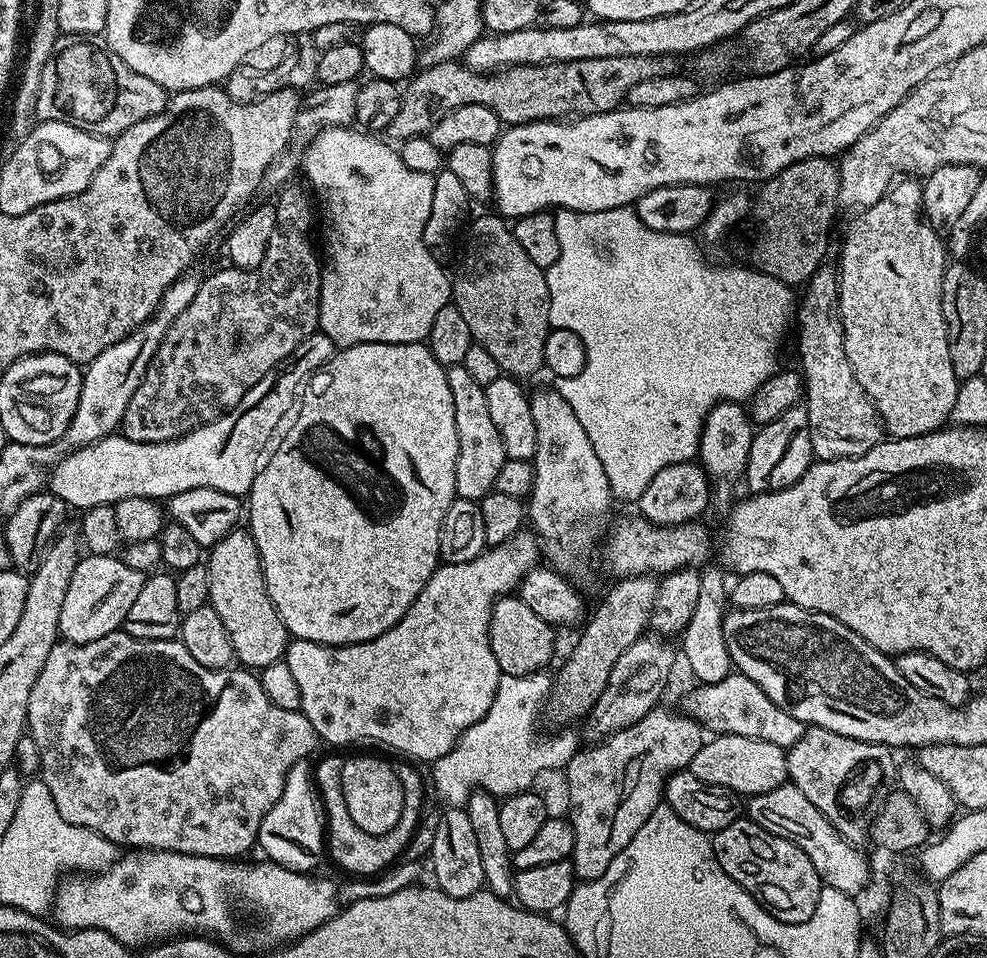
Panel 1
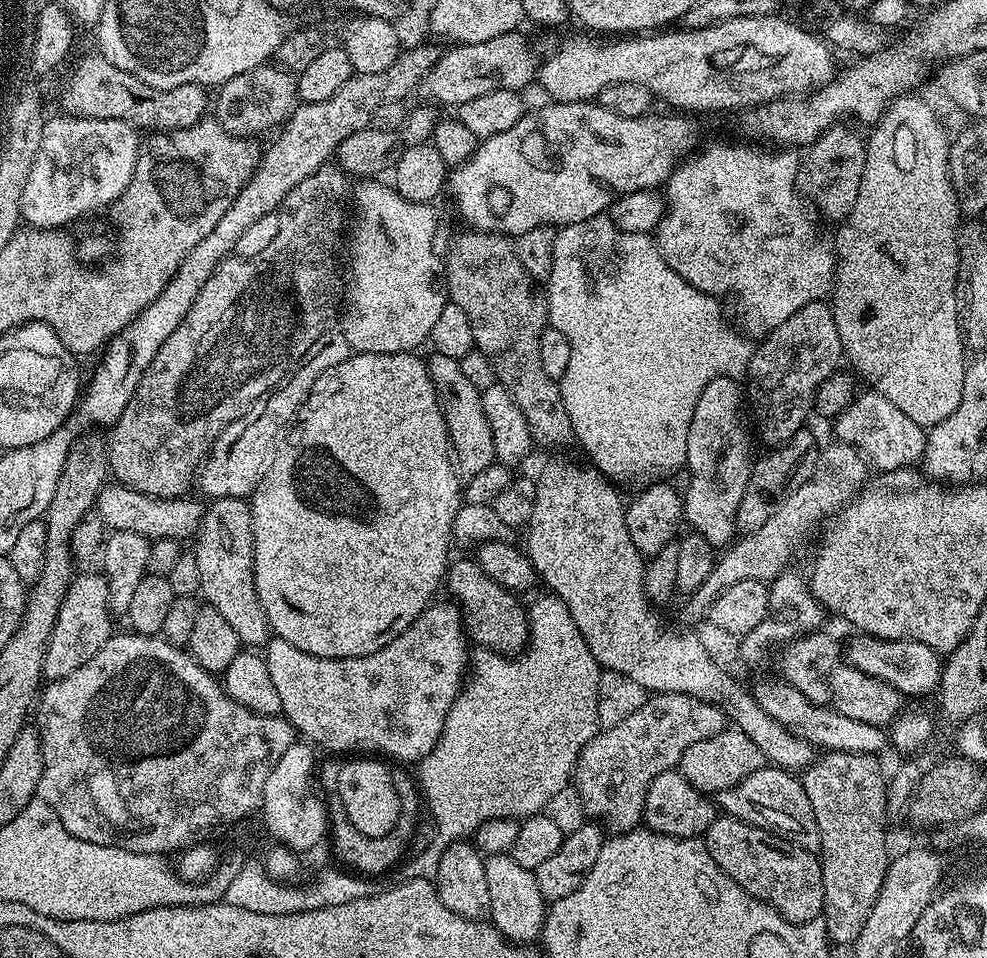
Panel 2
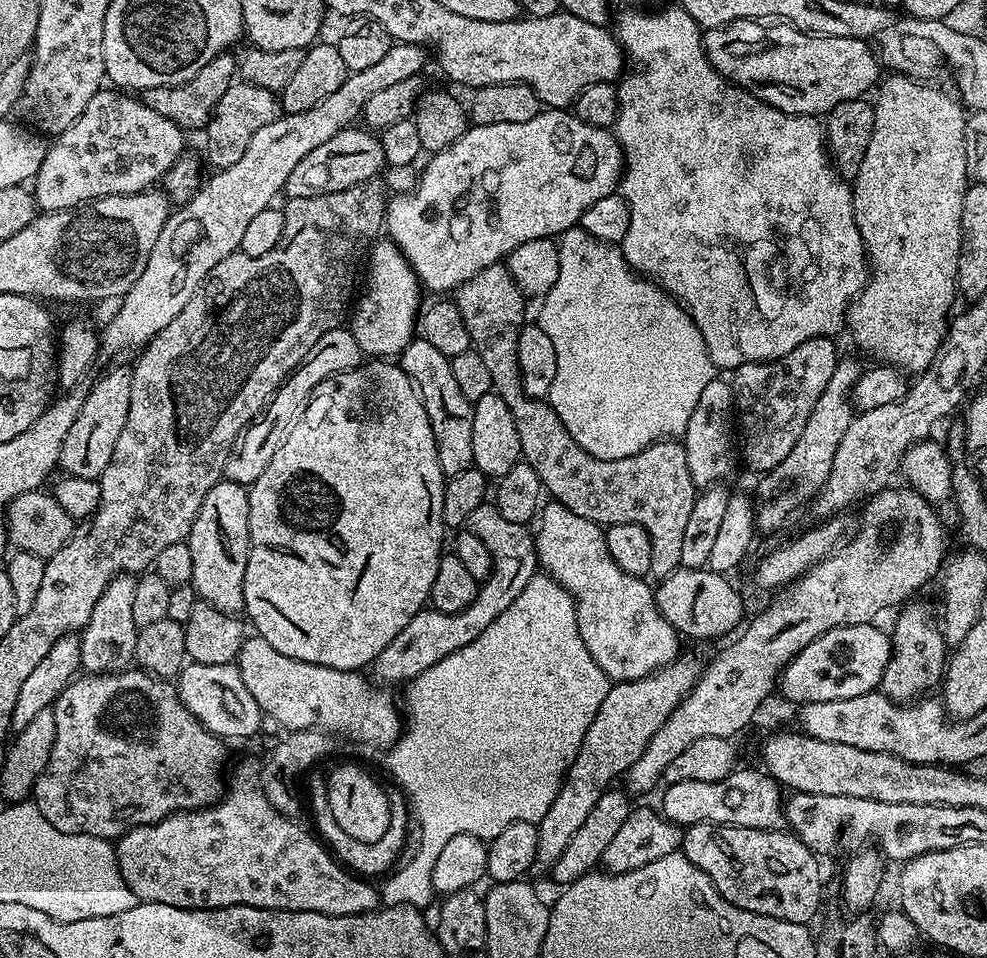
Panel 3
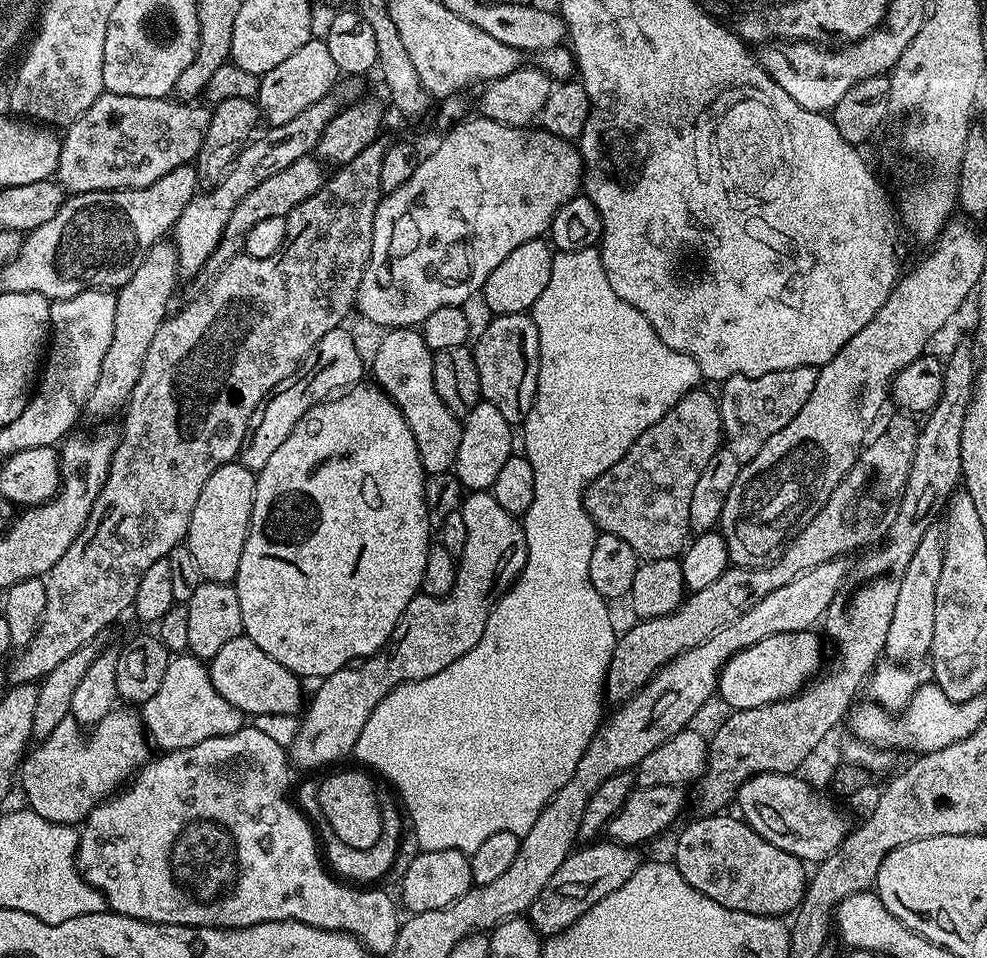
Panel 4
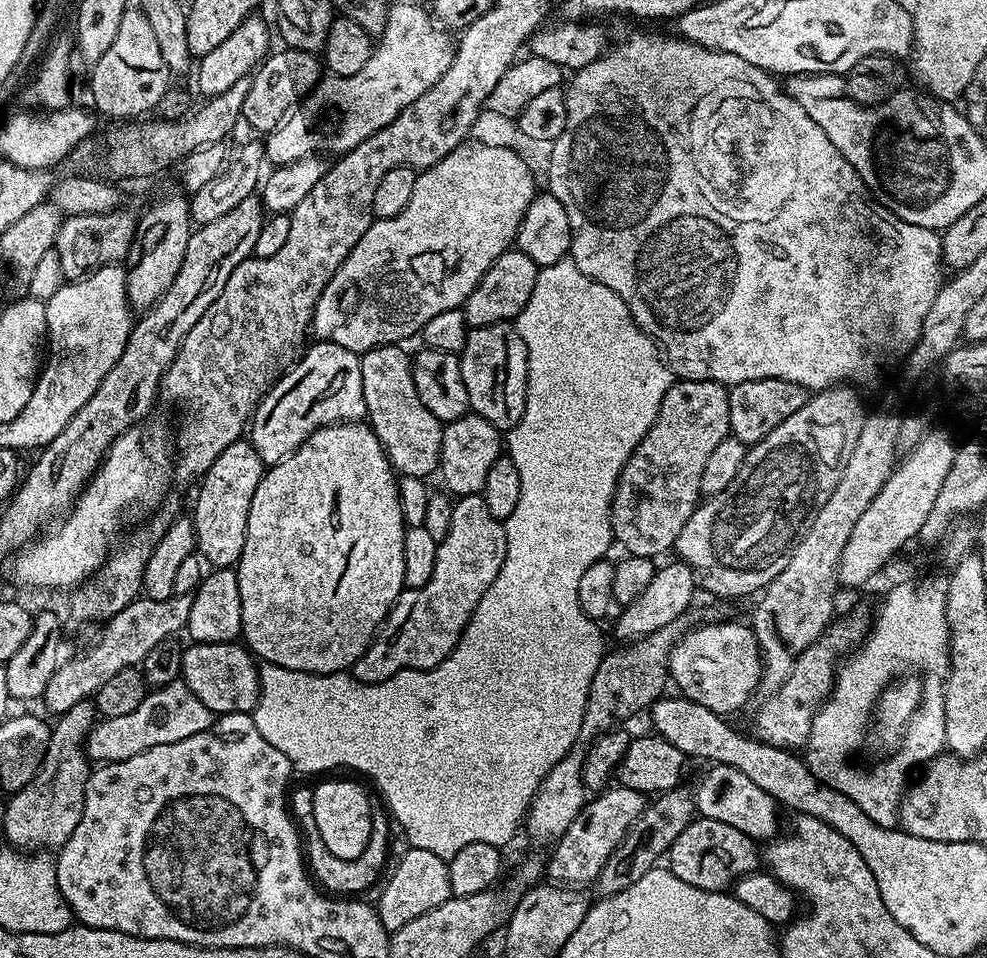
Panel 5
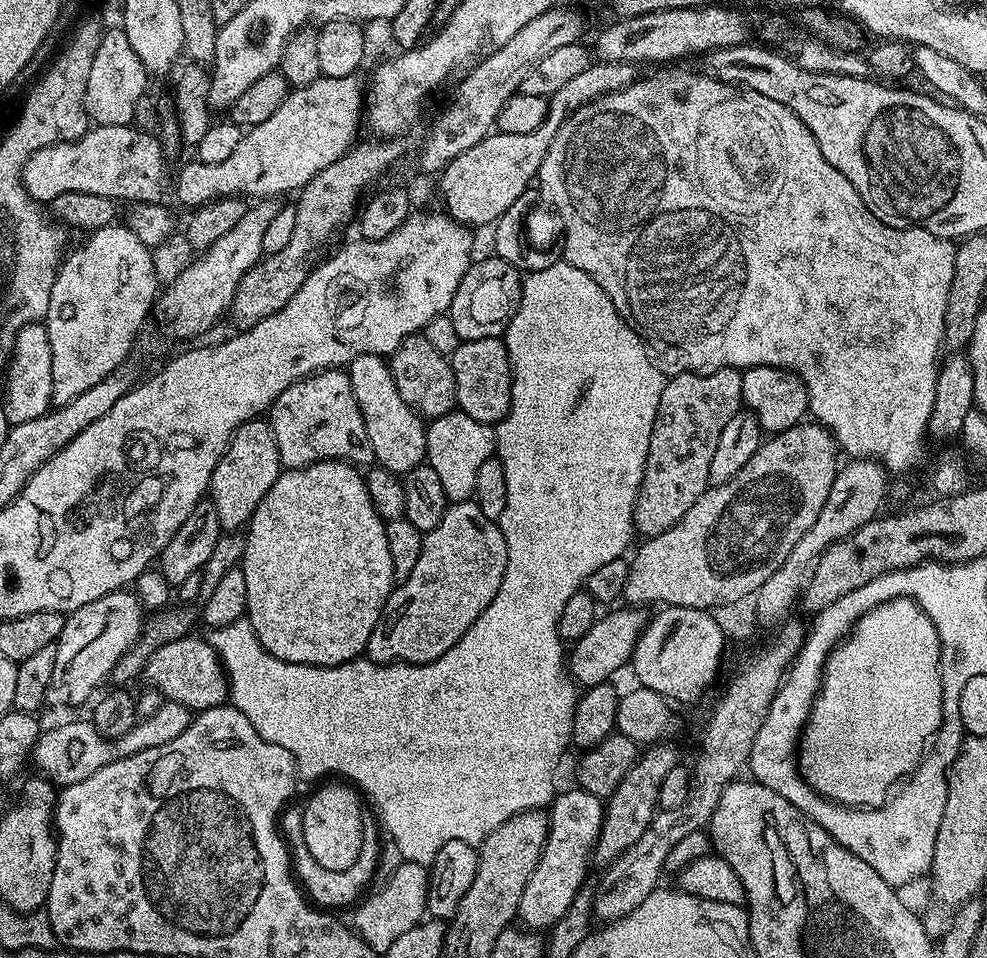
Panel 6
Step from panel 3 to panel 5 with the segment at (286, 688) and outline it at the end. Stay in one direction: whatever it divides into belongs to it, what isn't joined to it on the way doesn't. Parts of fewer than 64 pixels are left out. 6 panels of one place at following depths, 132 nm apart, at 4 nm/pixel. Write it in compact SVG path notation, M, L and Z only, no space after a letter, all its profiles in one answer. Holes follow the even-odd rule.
M192 642L187 646L189 648L183 649L184 657L180 674L184 684L190 686L190 690L194 690L198 698L202 698L203 704L213 714L251 713L260 697L260 673L257 661L250 655L249 649L236 642L231 644Z

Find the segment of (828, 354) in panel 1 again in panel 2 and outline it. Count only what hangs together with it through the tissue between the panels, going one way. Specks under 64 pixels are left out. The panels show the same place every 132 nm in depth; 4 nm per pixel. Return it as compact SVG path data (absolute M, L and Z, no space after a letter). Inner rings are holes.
M867 390L855 397L852 403L839 412L835 417L835 439L842 444L849 444L855 448L865 461L877 473L893 472L898 468L910 468L919 465L919 460L926 456L928 433L925 428L918 426L894 402L887 400L875 390ZM876 467L876 468L875 468Z

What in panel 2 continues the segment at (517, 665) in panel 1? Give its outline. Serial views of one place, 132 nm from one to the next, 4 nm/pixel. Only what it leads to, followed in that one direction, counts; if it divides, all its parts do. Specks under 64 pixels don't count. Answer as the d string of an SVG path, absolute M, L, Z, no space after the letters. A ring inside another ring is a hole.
M453 559L446 573L446 592L454 598L460 609L460 622L464 626L465 637L476 648L488 648L500 656L515 657L523 652L528 644L528 613L525 605L520 605L521 597L515 592L506 590L490 578L476 564L475 559Z

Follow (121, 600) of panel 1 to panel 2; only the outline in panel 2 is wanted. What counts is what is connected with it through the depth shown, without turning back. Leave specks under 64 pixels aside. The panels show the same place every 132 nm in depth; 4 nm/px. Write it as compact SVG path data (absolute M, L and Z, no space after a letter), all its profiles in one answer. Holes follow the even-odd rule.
M77 575L68 588L54 622L54 630L50 634L50 642L44 655L43 679L48 682L61 680L90 662L90 658L94 658L94 654L98 654L109 636L113 635L112 619L114 613L108 607L108 584L103 575Z

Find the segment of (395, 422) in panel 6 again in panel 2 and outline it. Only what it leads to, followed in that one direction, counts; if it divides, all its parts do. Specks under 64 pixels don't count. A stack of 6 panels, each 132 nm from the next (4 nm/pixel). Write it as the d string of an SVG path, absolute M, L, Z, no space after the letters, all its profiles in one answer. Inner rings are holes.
M432 352L429 357L426 360L428 373L434 382L436 397L440 400L440 409L446 422L451 455L454 457L454 463L461 477L467 478L473 476L474 474L480 473L481 470L486 470L486 466L496 463L494 438L490 435L490 422L486 422L486 414L482 411L482 398L480 397L482 390L478 386L473 386L462 375L462 366L459 360L446 358L446 354L438 354L437 352Z

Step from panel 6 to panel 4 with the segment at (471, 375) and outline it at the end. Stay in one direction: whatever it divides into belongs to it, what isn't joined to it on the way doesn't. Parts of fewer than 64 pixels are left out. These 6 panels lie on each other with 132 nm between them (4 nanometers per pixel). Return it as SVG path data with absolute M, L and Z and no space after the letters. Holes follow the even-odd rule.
M528 312L493 315L491 319L481 330L476 344L474 340L480 395L483 403L494 406L502 414L502 418L506 418L506 422L520 426L530 414L530 406L534 406L538 386L538 326L534 326Z

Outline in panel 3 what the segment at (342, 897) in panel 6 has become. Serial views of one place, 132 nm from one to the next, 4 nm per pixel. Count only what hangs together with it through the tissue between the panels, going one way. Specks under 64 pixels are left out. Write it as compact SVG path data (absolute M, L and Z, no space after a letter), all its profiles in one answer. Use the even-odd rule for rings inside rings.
M313 771L306 780L306 792L312 795L312 816L316 819L315 831L319 839L330 849L333 856L349 872L361 878L373 878L372 876L383 877L393 871L396 860L403 850L404 836L407 834L407 822L410 817L410 805L403 792L392 790L388 792L390 802L390 826L386 834L378 842L358 842L334 822L334 813L330 810L330 798L328 797L328 781L322 771ZM313 775L313 776L312 776ZM312 776L312 777L311 777ZM309 779L309 780L308 780ZM320 831L320 832L319 832ZM384 872L384 873L383 873Z

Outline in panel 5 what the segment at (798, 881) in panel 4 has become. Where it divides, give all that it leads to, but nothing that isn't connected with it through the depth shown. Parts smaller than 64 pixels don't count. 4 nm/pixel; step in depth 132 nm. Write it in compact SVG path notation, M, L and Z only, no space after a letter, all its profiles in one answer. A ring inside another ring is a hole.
M703 818L693 819L692 823L674 838L674 846L666 857L667 867L682 882L690 882L690 886L698 886L698 890L707 892L723 892L731 889L737 880L757 871L762 856L756 853L757 841L751 840L742 830L734 830L734 826L726 826L726 822L714 822Z

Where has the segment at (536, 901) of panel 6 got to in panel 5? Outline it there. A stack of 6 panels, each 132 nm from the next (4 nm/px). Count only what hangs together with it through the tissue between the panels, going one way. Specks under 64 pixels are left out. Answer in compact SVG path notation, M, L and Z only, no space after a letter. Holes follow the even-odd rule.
M612 786L601 794L593 795L574 818L574 822L570 822L566 834L555 841L556 849L553 850L552 857L546 860L547 879L560 886L591 885L600 877L602 866L606 866L606 858L610 858L618 842L622 842L645 807L645 793L623 786Z

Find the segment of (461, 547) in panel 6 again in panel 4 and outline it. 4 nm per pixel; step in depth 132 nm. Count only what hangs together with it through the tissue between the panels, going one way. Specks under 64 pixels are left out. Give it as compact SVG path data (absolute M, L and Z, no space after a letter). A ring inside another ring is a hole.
M469 491L463 497L459 514L466 526L466 546L458 558L456 580L451 590L445 596L425 596L417 594L406 606L398 626L392 632L392 639L372 656L361 659L355 666L338 670L334 674L323 677L312 696L312 705L303 713L299 721L296 737L290 745L290 760L300 768L320 768L323 764L332 764L344 755L351 753L358 742L358 734L362 734L362 726L374 714L374 706L390 694L390 690L399 684L413 684L416 680L430 678L438 674L438 670L446 670L450 662L462 658L474 646L478 646L478 638L482 638L482 630L486 630L486 618L493 604L504 595L515 580L520 577L520 571L526 564L526 534L523 523L517 517L511 516L492 497L491 491Z

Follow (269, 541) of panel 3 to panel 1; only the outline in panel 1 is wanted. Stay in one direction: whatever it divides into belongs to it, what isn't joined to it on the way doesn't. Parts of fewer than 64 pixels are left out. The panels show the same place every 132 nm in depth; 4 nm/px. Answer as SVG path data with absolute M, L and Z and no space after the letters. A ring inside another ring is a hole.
M424 342L355 344L339 349L335 356L324 363L324 367L312 373L303 389L295 416L287 425L274 458L270 458L262 474L254 478L254 486L246 497L246 524L248 520L247 527L258 546L268 597L276 608L276 613L282 618L289 637L319 644L370 642L378 638L378 634L386 634L390 626L404 617L406 610L410 610L414 598L422 594L422 586L430 582L442 560L442 522L446 518L446 510L450 510L453 500L457 499L454 466L458 462L458 430L454 426L454 398L450 395L448 373L445 365L434 358Z

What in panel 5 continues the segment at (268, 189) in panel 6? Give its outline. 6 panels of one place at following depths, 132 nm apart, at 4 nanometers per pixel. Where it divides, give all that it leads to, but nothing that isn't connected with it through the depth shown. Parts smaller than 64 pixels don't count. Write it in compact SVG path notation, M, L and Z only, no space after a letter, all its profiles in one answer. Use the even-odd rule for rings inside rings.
M393 3L388 10L386 30L375 41L370 58L358 74L329 75L321 79L309 96L305 96L287 118L263 141L264 155L276 166L294 162L313 154L343 154L366 142L370 134L390 126L406 106L418 102L446 70L450 70L454 53L453 37L437 24L427 7Z

